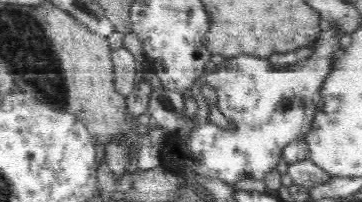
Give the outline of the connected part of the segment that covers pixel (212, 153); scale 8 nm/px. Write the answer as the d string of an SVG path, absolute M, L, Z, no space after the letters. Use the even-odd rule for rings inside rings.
M330 23L314 45L314 53L300 65L276 68L269 59L240 55L224 61L216 72L199 79L189 90L189 95L196 100L199 108L194 117L195 129L189 134L188 140L173 136L174 141L184 143L188 157L194 161L185 170L222 180L232 186L245 176L262 180L268 171L280 163L282 152L290 142L306 138L318 109L319 90L331 73L334 53L340 49L340 26ZM205 85L216 90L216 107L234 125L232 131L208 121L209 105L201 93Z

